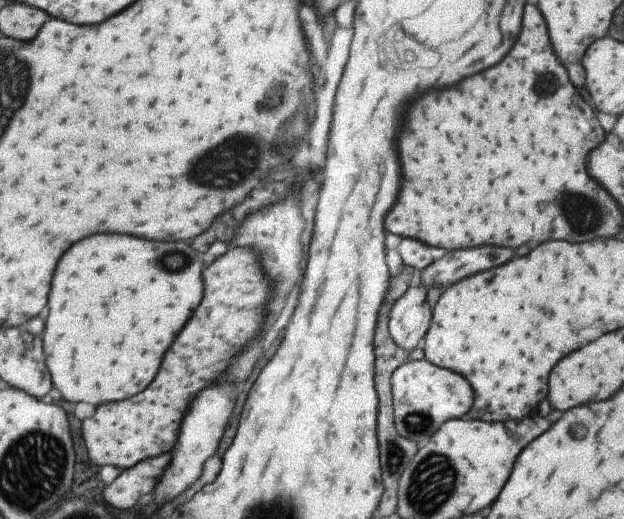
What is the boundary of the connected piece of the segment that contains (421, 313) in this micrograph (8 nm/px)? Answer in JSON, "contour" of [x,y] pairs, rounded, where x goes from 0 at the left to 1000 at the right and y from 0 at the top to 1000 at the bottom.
{"contour":[[[671,547],[665,553],[654,553],[651,561],[635,576],[635,584],[628,588],[625,603],[622,603],[622,642],[628,657],[635,661],[641,672],[657,678],[671,657],[678,653],[691,618],[691,599],[683,580],[684,555]]]}

